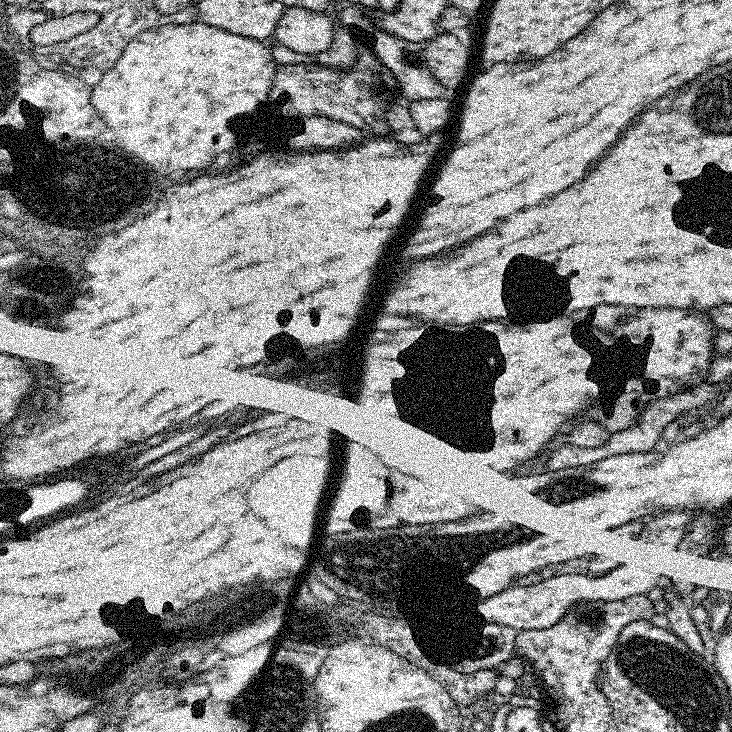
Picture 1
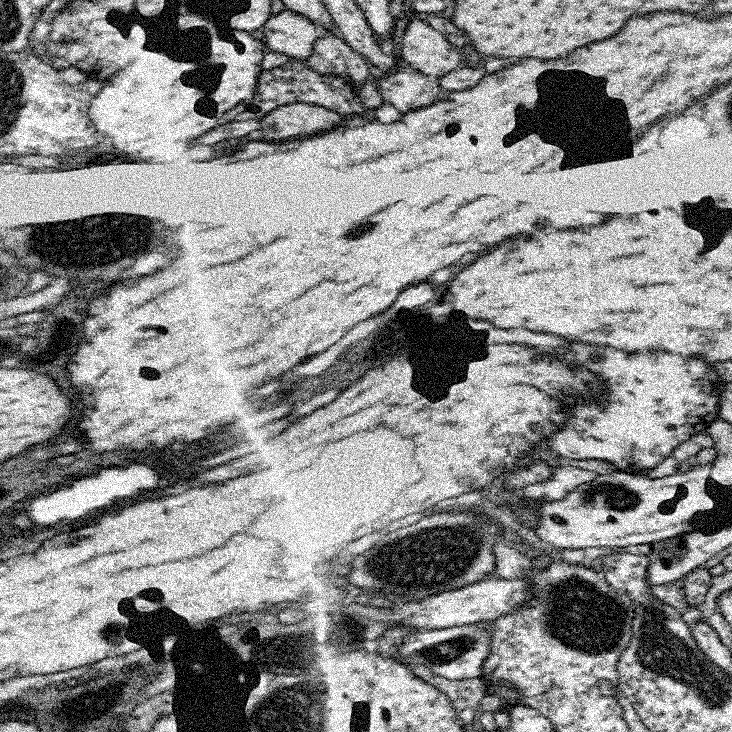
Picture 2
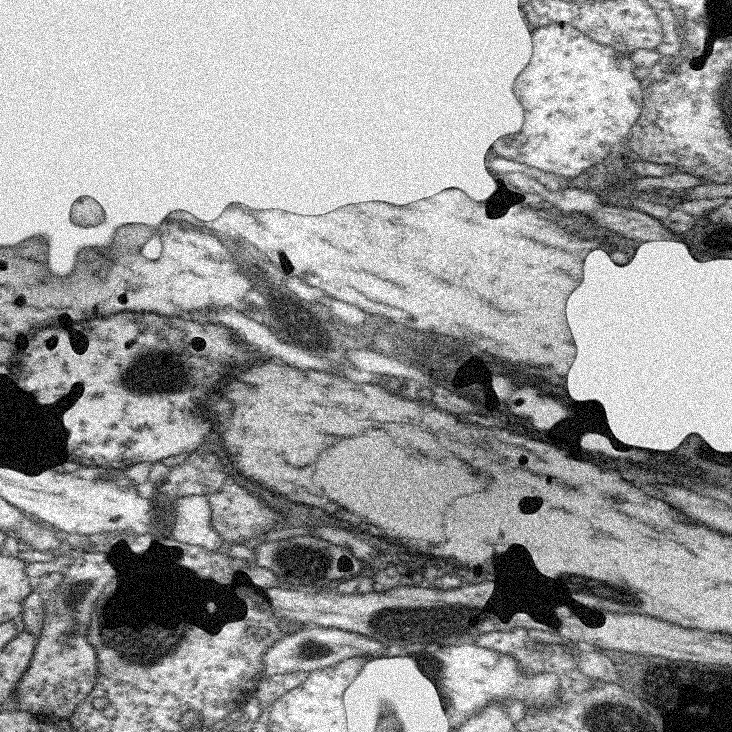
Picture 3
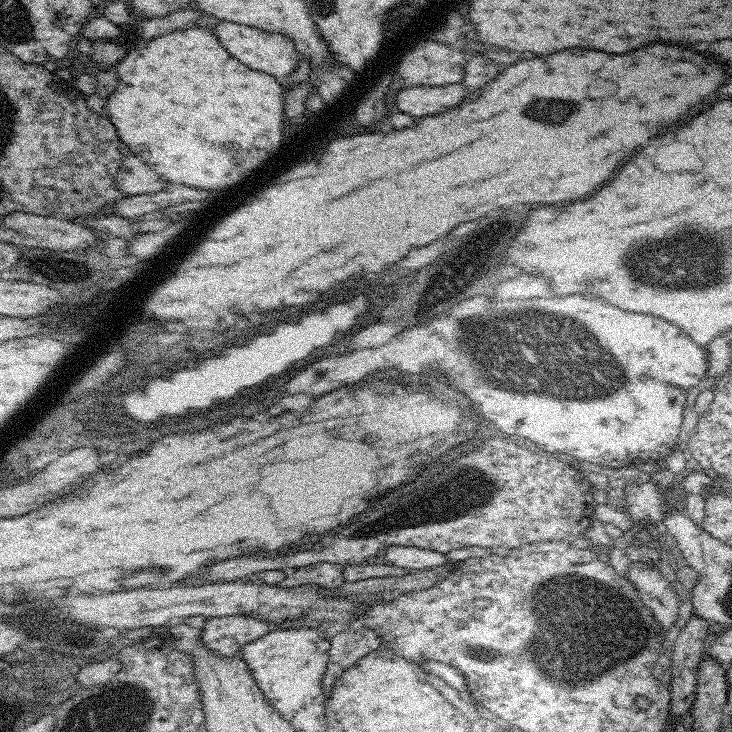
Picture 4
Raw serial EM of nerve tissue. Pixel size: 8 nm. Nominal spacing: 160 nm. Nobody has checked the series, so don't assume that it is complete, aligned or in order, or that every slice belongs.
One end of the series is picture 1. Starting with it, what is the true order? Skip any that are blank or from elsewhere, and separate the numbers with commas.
1, 2, 3, 4

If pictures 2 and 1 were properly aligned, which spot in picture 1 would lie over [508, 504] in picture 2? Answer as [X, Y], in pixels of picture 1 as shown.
[496, 527]

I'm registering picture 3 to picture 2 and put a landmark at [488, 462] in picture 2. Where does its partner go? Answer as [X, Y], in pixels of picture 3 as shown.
[240, 468]

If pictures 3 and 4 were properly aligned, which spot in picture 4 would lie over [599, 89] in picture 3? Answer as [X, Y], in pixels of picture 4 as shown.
[146, 102]

